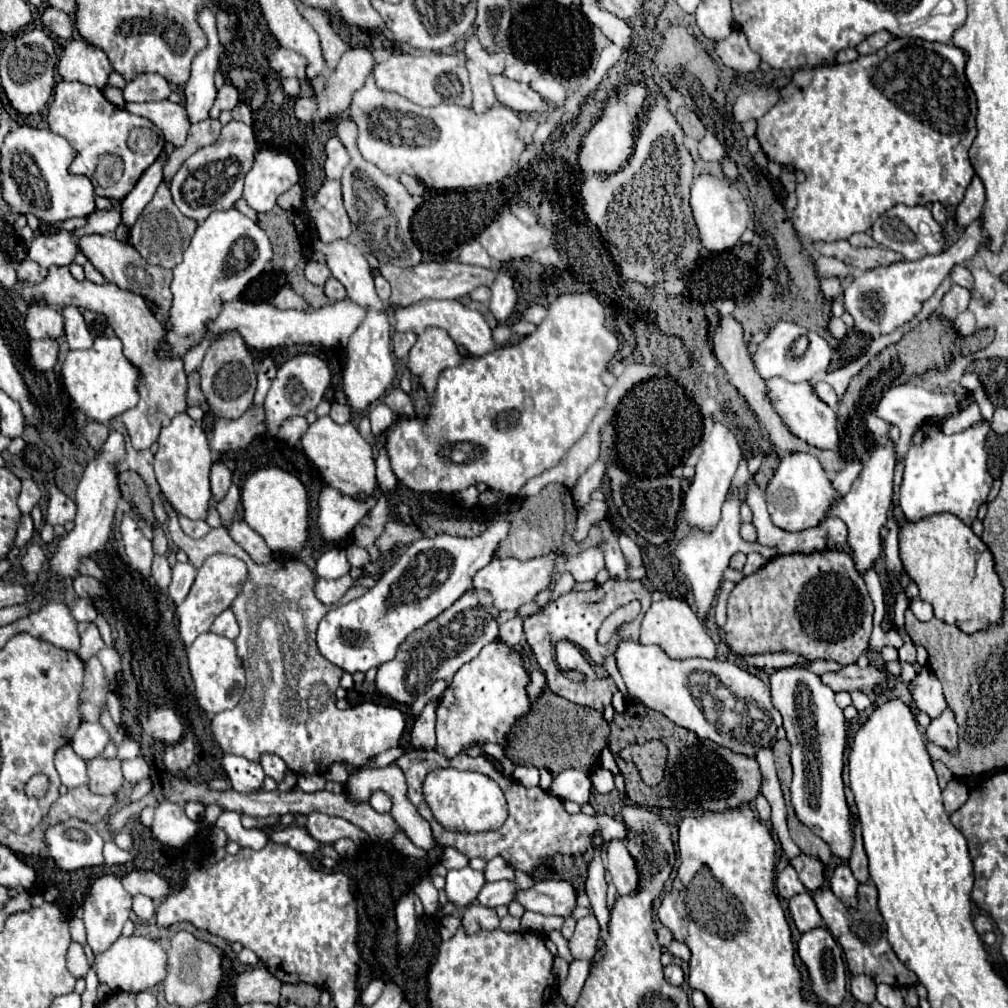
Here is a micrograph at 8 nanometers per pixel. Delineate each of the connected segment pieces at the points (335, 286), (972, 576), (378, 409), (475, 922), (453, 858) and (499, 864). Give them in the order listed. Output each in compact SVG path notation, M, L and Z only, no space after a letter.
M330 277L328 283L324 285L324 293L326 293L326 297L328 297L330 301L340 301L340 299L346 297L344 285L342 285L338 279L334 279L334 277Z
M938 513L914 523L904 521L898 529L898 545L904 571L920 589L918 599L928 601L940 621L974 633L1002 619L1004 589L994 571L992 553L956 515Z
M380 401L380 403L376 403L376 405L370 409L368 419L370 419L370 425L372 425L372 433L378 435L380 441L382 441L382 445L384 445L384 433L386 433L386 429L398 419L398 415L396 415L386 403Z
M470 903L462 915L462 925L468 933L476 933L476 931L482 931L482 929L498 929L498 915L494 909L488 909L488 907L480 907L478 903Z
M446 847L444 849L444 861L442 865L450 871L450 869L462 869L468 865L468 859L464 855L460 855L460 851L456 851L454 847Z
M494 857L486 861L486 867L482 873L486 881L502 881L502 879L514 881L514 869L502 857Z

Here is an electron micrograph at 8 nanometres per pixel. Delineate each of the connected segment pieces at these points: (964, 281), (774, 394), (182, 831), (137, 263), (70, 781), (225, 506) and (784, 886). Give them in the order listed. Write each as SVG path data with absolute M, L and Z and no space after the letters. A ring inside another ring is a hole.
M958 265L956 269L952 269L952 275L954 275L954 271L956 271L956 275L958 275L958 285L962 285L962 287L968 287L970 291L974 289L972 285L974 285L974 279L972 279L972 273L966 269L966 267L962 267L962 265Z
M772 377L764 381L766 397L770 399L774 411L780 415L782 423L802 441L820 449L836 449L840 443L838 429L836 429L836 413L814 393L812 381L790 383L784 377Z
M164 801L156 807L154 823L150 829L160 843L170 847L182 847L186 841L192 839L192 835L196 835L198 823L186 817L182 805Z
M96 233L94 235L82 235L82 237L74 239L74 243L78 245L80 253L84 253L86 259L106 277L106 281L118 285L120 289L136 291L138 295L154 301L158 307L156 317L164 325L164 311L168 311L168 303L172 301L172 293L170 293L172 271L170 269L162 269L162 267L146 263L130 243L118 241L112 233L108 233L108 235L96 235Z
M70 745L62 747L62 749L56 753L56 769L58 769L58 773L60 773L62 783L64 783L68 789L74 789L74 787L80 787L80 785L88 783L86 761L84 761L82 757L78 757Z
M232 485L230 491L228 491L228 495L226 495L226 499L216 505L218 507L218 513L220 513L222 521L224 521L224 525L228 525L232 521L232 517L236 515L238 505L240 505L240 491L238 491L236 485Z
M790 863L778 873L778 877L776 877L776 889L778 889L778 895L782 899L790 899L792 895L798 895L800 891L806 891L804 885L800 883L800 879L798 879L796 869Z

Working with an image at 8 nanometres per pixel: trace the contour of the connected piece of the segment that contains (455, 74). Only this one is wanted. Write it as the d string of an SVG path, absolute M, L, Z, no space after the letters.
M426 51L420 55L410 53L392 53L386 61L378 63L374 67L374 79L376 85L384 91L394 91L408 101L422 105L422 107L434 107L440 103L454 103L460 107L472 105L472 91L468 81L468 69L466 69L466 57L458 51L452 51L448 55L440 55L434 51Z

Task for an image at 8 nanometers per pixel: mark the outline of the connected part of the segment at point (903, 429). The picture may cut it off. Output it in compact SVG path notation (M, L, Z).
M904 383L904 385L896 385L890 387L882 399L878 401L874 413L884 419L884 421L892 421L894 425L900 427L900 441L896 447L898 453L898 461L904 459L906 451L908 451L908 443L912 433L916 431L916 427L920 427L920 423L924 423L924 419L942 419L942 417L950 417L958 413L958 397L956 395L940 395L934 391L928 391L922 383Z

